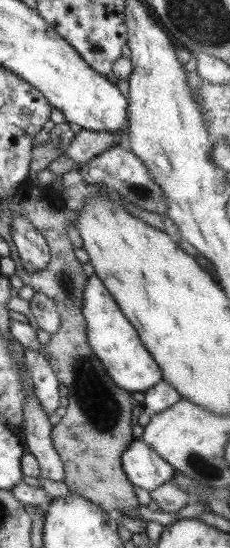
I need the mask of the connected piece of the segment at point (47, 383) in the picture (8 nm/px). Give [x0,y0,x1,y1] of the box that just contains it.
[23,347,60,415]

